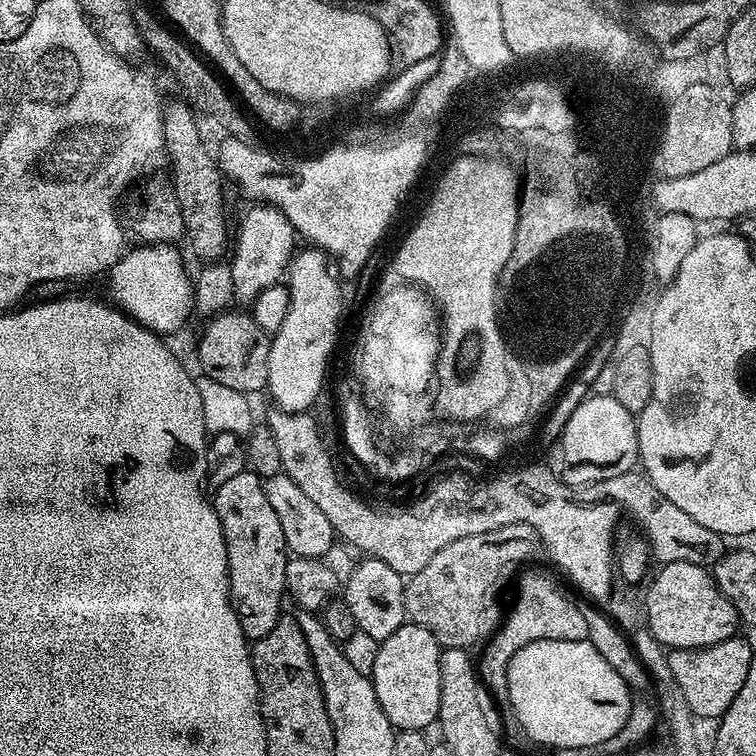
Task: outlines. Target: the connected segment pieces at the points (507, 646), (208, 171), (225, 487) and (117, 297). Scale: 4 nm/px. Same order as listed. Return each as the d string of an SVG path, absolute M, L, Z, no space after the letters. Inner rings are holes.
M548 572L519 573L515 581L516 601L512 609L507 609L502 623L483 645L484 653L478 656L478 671L480 680L488 688L497 708L504 710L508 708L508 693L502 690L502 666L508 665L510 658L522 650L522 646L530 646L530 642L539 640L569 640L578 642L586 636L586 612L579 608L574 601L568 597L569 589L559 584Z
M187 103L184 104L176 104L173 108L171 105L164 114L164 146L170 164L172 160L173 180L170 188L175 192L178 206L181 207L186 243L192 247L194 255L201 256L201 261L216 262L223 257L220 255L224 247L230 244L228 216L224 213L224 190L220 182L222 173L217 157L208 153L200 137L197 113Z
M247 470L234 474L226 482L222 482L215 489L214 507L222 534L226 538L226 554L228 555L228 595L232 598L232 608L236 611L238 622L242 626L244 635L249 641L255 642L266 638L270 630L280 623L282 613L280 607L286 601L286 566L290 553L286 546L286 538L282 534L282 525L278 522L274 510L264 493L264 480L256 472Z
M145 243L133 250L125 251L122 259L112 267L112 271L107 273L108 288L112 291L110 297L113 305L119 306L123 311L127 312L133 320L137 320L141 326L148 328L151 332L157 334L165 334L164 332L176 332L191 317L194 312L192 302L192 286L193 277L188 276L188 272L184 269L184 260L180 257L179 247L169 244L152 244Z

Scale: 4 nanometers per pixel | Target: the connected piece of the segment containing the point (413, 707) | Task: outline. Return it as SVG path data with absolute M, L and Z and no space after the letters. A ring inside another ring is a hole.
M405 622L394 634L379 643L378 656L370 675L378 706L390 718L393 729L424 732L440 718L440 643L422 626Z

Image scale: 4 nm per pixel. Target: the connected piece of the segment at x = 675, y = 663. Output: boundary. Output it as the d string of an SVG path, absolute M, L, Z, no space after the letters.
M735 635L728 640L711 644L708 648L678 648L667 653L674 681L682 688L683 697L695 716L723 716L730 702L734 702L738 690L742 690L742 682L746 682L754 648L740 639L739 635Z

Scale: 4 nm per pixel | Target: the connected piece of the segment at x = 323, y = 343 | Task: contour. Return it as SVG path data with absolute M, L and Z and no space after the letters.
M315 246L305 249L293 255L286 269L290 306L286 318L282 318L282 326L271 337L266 392L272 395L276 403L273 405L282 412L308 412L318 394L325 391L324 375L328 372L328 359L336 348L340 311L344 308L344 300L340 297L341 281L329 257Z

